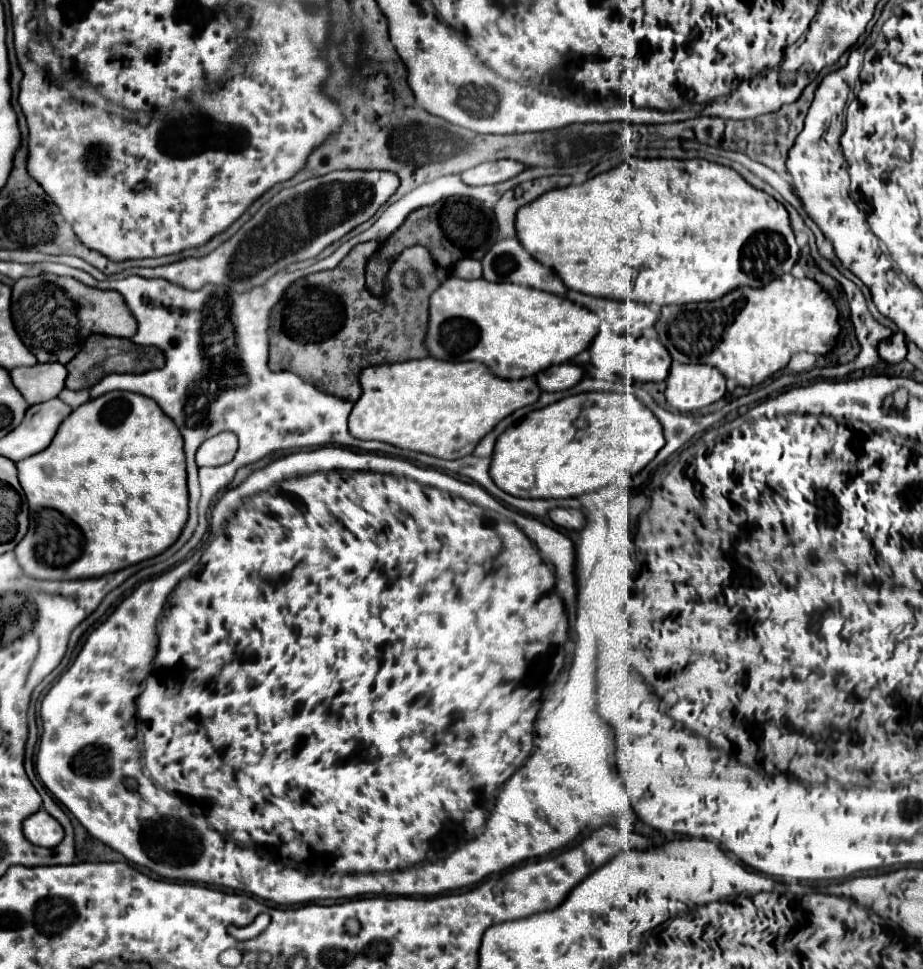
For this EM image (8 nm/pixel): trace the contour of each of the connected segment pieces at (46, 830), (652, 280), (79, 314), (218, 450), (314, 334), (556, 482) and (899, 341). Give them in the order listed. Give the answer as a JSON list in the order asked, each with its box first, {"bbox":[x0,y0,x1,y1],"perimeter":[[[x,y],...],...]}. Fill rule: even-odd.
[{"bbox":[23,809,63,847],"perimeter":[[[45,809],[23,821],[23,835],[39,847],[57,847],[63,841],[63,827]]]},{"bbox":[517,157,799,305],"perimeter":[[[627,157],[621,165],[605,171],[597,177],[587,179],[583,185],[569,185],[563,189],[553,189],[543,193],[537,201],[525,205],[525,209],[517,211],[517,237],[523,241],[525,249],[537,257],[537,261],[545,261],[545,265],[553,265],[557,273],[561,273],[561,281],[573,291],[581,291],[595,297],[607,299],[631,299],[637,303],[657,303],[657,305],[671,305],[671,303],[693,303],[693,301],[715,301],[721,299],[725,293],[731,293],[737,287],[763,287],[769,281],[785,275],[791,271],[793,263],[799,257],[799,245],[795,243],[793,229],[789,225],[787,209],[769,197],[765,191],[755,189],[749,185],[737,171],[731,167],[711,163],[705,159],[639,159]]]},{"bbox":[11,275,135,363],"perimeter":[[[37,275],[23,277],[13,285],[11,319],[25,347],[37,357],[37,361],[69,363],[81,349],[81,341],[91,333],[109,333],[113,337],[133,337],[135,319],[123,303],[123,297],[115,291],[99,291],[81,285],[71,277]]]},{"bbox":[197,433,237,467],"perimeter":[[[217,433],[201,443],[197,449],[197,465],[199,467],[217,467],[229,463],[237,453],[237,435],[235,433]]]},{"bbox":[271,241,441,401],"perimeter":[[[379,241],[361,243],[349,251],[337,269],[303,277],[287,289],[285,297],[271,313],[271,369],[289,369],[325,393],[357,401],[361,397],[359,375],[363,369],[429,357],[425,347],[427,309],[431,293],[441,285],[435,277],[437,265],[427,247],[409,247],[391,265],[387,275],[387,295],[373,297],[365,287],[365,265],[379,245]],[[407,271],[419,275],[421,283],[417,289],[407,289],[403,285],[403,275]]]},{"bbox":[491,391,665,499],"perimeter":[[[591,391],[565,397],[509,427],[495,445],[491,477],[509,495],[567,499],[607,487],[617,477],[637,475],[665,445],[659,419],[631,393]]]},{"bbox":[879,331,907,363],"perimeter":[[[901,331],[893,333],[889,339],[881,341],[879,345],[879,355],[883,361],[887,363],[899,363],[905,359],[907,355],[907,343],[905,343],[905,335]]]}]

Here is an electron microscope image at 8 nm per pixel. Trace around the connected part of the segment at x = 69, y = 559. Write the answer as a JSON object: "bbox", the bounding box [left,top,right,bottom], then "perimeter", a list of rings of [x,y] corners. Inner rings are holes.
{"bbox":[15,391,189,581],"perimeter":[[[111,391],[111,393],[105,393],[97,399],[91,399],[83,405],[79,405],[61,423],[51,445],[37,455],[19,461],[17,469],[19,469],[21,487],[25,491],[25,497],[27,497],[29,509],[31,509],[31,525],[29,525],[27,535],[15,547],[15,555],[17,555],[17,561],[23,567],[23,571],[35,579],[59,579],[59,581],[63,581],[63,579],[91,579],[91,577],[103,577],[113,571],[121,571],[129,565],[137,565],[145,559],[157,557],[159,553],[169,549],[179,539],[179,535],[187,523],[189,493],[187,493],[187,473],[185,473],[185,455],[183,455],[181,433],[173,425],[173,421],[169,417],[165,417],[165,413],[161,413],[161,409],[155,401],[149,401],[149,397],[141,397],[137,393]]]}

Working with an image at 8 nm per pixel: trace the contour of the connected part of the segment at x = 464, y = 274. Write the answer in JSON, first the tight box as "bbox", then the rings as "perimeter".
{"bbox":[453,261,481,279],"perimeter":[[[461,261],[461,265],[453,267],[453,275],[461,277],[461,279],[479,279],[481,277],[481,261]]]}

